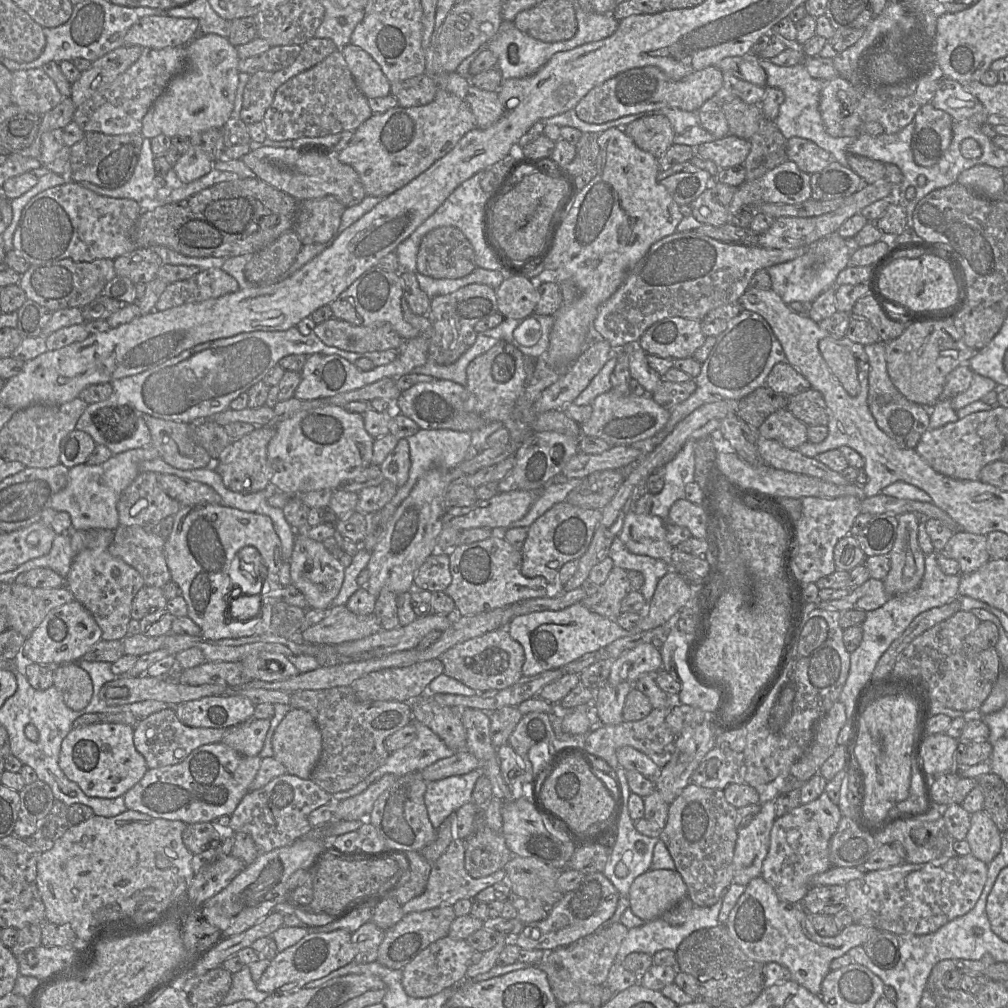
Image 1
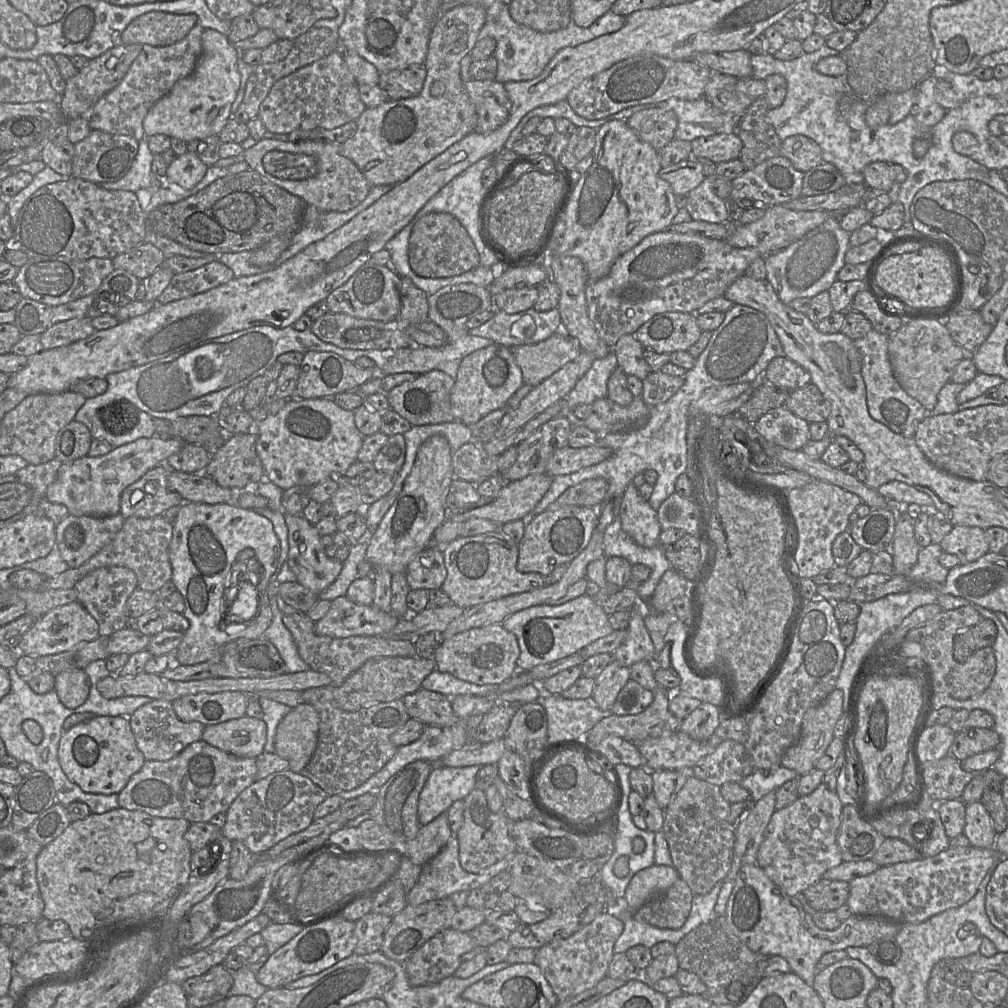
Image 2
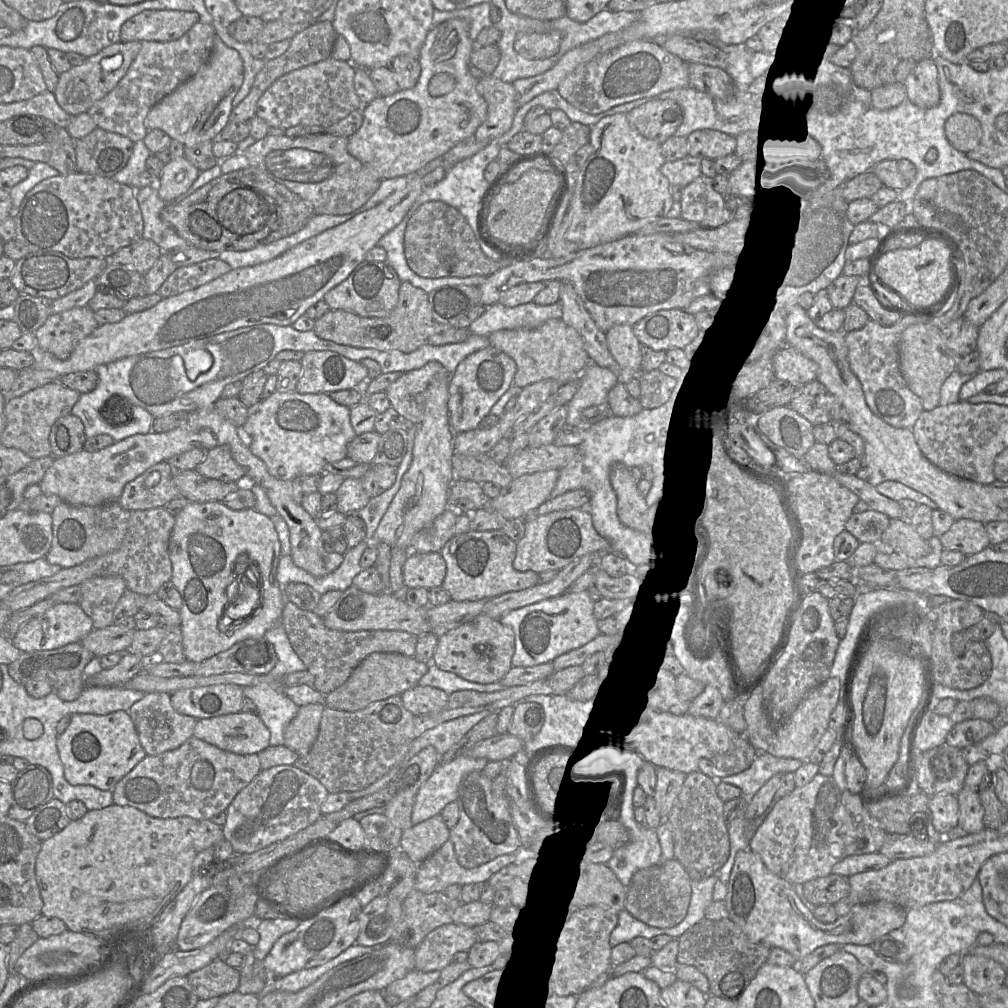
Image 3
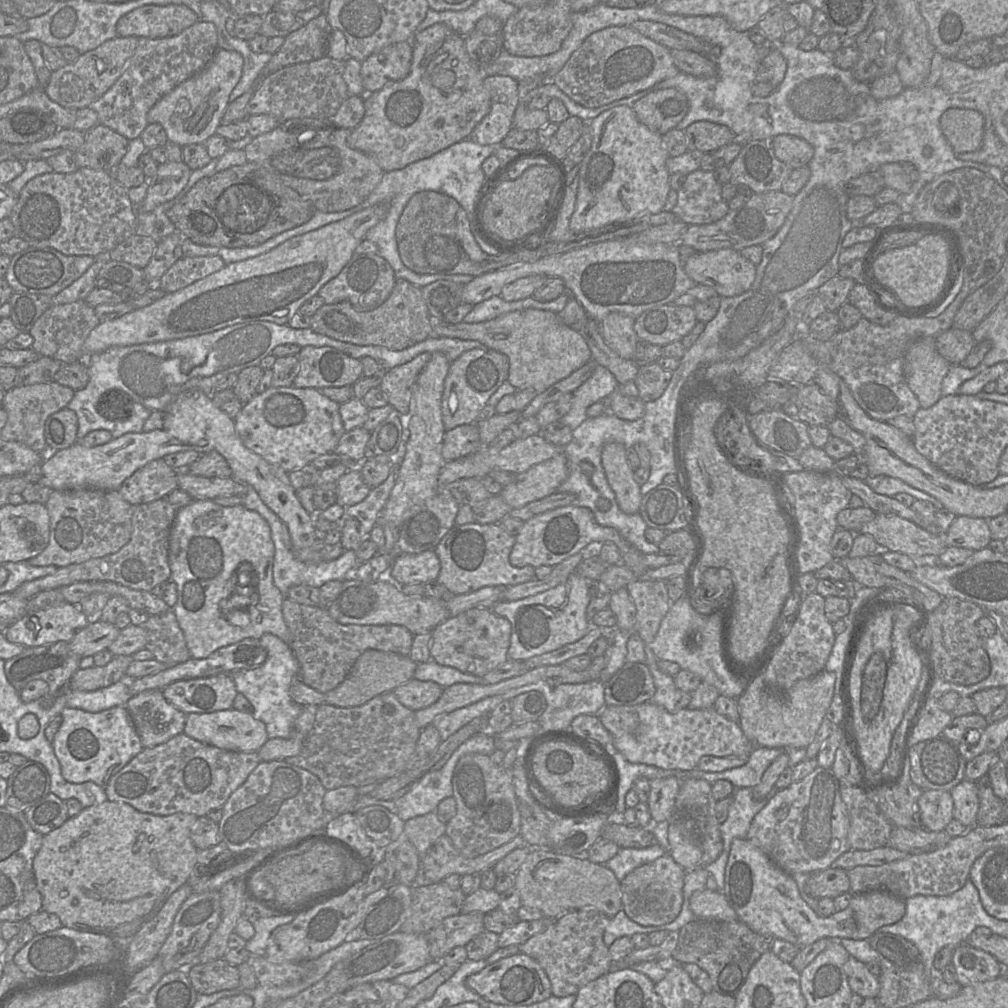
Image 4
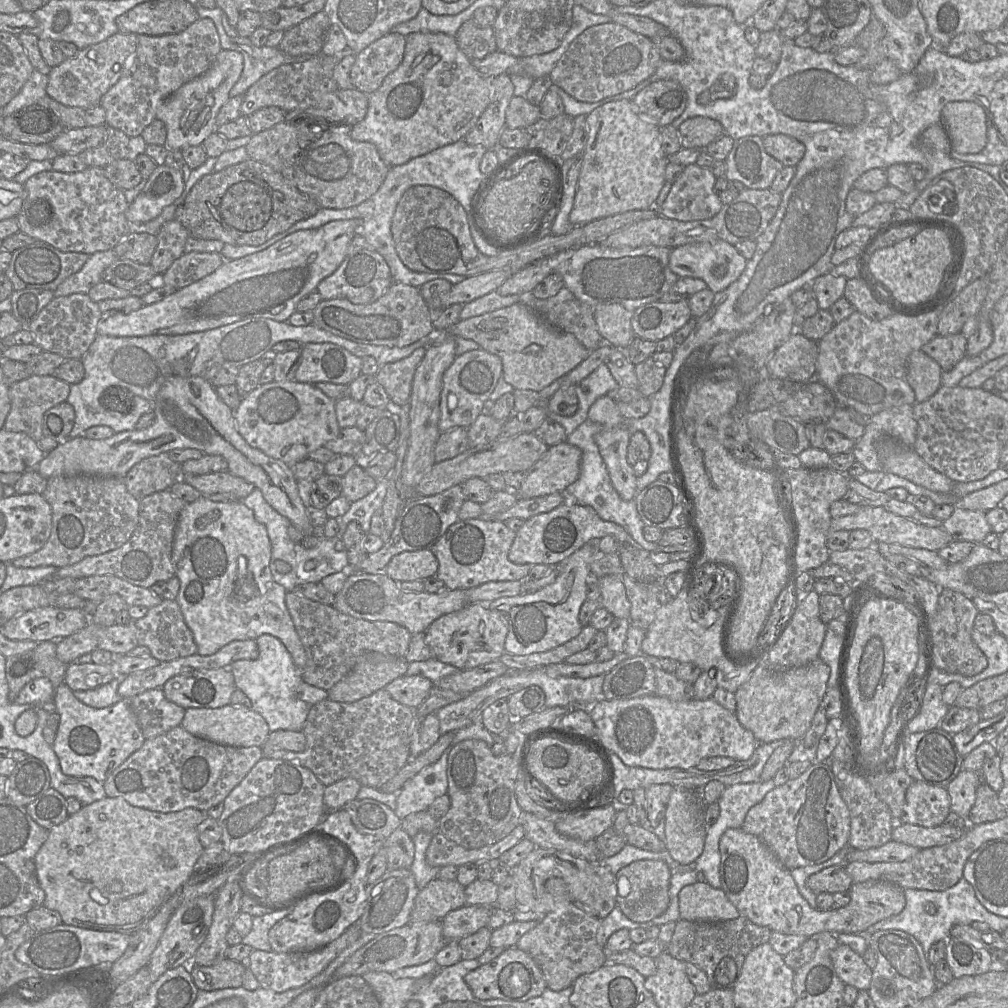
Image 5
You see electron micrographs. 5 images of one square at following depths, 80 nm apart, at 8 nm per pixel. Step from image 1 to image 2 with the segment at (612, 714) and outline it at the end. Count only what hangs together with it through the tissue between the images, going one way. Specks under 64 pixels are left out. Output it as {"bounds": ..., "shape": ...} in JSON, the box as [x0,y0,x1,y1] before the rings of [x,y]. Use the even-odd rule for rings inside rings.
{"bounds":[593,659,630,713],"shape":[[[613,659],[595,680],[593,698],[599,708],[611,713],[619,692],[630,679],[629,667]]]}

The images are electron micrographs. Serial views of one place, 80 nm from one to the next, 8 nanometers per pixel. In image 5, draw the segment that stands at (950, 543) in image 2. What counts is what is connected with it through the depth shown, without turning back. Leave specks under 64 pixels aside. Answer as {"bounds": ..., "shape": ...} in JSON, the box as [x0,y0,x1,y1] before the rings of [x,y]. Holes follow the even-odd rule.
{"bounds":[943,507,992,544],"shape":[[[956,507],[952,515],[943,522],[943,528],[954,541],[968,541],[981,544],[992,531],[986,519],[986,512]]]}

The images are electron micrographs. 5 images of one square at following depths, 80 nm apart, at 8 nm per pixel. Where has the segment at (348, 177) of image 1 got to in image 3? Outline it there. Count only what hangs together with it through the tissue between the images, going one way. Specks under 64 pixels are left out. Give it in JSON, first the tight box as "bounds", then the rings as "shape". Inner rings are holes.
{"bounds":[243,134,380,215],"shape":[[[268,134],[256,140],[243,153],[250,166],[263,171],[272,180],[301,196],[314,208],[315,214],[345,215],[363,206],[375,193],[380,179],[347,151],[348,138],[328,134],[309,134],[298,137]]]}

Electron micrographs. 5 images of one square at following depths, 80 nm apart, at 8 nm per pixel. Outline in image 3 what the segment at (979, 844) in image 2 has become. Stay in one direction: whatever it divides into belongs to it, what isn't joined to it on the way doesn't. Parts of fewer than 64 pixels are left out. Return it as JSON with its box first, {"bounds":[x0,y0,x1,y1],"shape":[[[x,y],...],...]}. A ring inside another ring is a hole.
{"bounds":[956,787,984,834],"shape":[[[963,787],[956,798],[959,804],[958,826],[968,834],[984,830],[984,810],[977,790]]]}

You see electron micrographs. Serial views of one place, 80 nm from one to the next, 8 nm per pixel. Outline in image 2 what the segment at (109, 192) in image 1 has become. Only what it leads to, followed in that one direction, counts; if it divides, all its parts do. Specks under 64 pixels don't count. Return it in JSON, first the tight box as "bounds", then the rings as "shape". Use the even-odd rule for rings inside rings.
{"bounds":[100,137,154,192],"shape":[[[147,137],[139,141],[137,154],[129,171],[119,180],[100,184],[108,190],[123,190],[136,192],[149,188],[151,183],[151,163],[154,154],[150,151]]]}

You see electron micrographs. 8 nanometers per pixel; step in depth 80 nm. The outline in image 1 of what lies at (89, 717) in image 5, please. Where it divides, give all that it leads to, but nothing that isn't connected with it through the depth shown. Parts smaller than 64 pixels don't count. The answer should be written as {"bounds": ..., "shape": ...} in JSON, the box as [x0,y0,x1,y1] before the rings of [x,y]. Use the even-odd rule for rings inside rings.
{"bounds":[59,723,148,797],"shape":[[[99,723],[73,728],[64,738],[59,767],[89,797],[124,796],[148,771],[145,758],[134,745],[134,728],[121,723]]]}

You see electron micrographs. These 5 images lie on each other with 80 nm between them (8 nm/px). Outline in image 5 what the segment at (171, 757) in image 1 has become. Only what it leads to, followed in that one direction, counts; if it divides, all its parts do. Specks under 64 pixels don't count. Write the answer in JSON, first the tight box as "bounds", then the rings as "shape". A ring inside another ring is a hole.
{"bounds":[127,688,185,739],"shape":[[[153,688],[127,700],[145,739],[180,726],[185,709],[167,700],[162,688]]]}

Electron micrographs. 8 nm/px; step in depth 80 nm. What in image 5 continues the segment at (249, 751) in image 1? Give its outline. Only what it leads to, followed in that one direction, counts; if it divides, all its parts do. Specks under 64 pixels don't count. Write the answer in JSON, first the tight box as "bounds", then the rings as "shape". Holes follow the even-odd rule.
{"bounds":[180,704,270,747],"shape":[[[230,704],[219,708],[187,708],[180,726],[199,738],[234,747],[262,747],[270,733],[266,721],[257,712]]]}

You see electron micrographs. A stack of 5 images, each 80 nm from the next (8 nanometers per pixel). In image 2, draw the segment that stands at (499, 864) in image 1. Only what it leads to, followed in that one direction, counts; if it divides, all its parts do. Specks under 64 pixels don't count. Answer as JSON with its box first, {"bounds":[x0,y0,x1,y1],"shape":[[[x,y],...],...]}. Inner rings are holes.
{"bounds":[456,787,518,874],"shape":[[[475,787],[463,801],[463,823],[456,834],[459,861],[465,871],[477,874],[501,859],[510,858],[518,848],[510,833],[511,821],[503,812],[493,813],[489,809],[485,791]]]}

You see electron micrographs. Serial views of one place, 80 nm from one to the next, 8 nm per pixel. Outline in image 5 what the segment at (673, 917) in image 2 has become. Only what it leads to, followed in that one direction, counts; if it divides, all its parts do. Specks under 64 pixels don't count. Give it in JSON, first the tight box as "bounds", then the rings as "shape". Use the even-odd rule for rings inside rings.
{"bounds":[614,860,671,923],"shape":[[[637,860],[621,868],[614,875],[617,906],[633,922],[645,923],[659,917],[670,904],[671,875],[669,866],[660,860]]]}

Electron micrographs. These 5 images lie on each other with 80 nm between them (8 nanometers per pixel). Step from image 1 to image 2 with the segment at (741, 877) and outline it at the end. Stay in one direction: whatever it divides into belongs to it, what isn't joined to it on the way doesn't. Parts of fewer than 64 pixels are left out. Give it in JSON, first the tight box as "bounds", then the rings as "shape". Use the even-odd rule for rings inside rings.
{"bounds":[734,791,776,864],"shape":[[[772,791],[759,799],[747,817],[740,823],[737,829],[735,829],[736,839],[734,853],[741,858],[742,864],[757,864],[757,854],[761,843],[763,842],[765,830],[773,813],[776,811],[775,795],[776,793]]]}

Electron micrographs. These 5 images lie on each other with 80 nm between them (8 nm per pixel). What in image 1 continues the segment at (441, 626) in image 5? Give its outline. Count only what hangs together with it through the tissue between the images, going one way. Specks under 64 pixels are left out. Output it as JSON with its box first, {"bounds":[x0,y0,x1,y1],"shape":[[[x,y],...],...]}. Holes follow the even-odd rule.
{"bounds":[439,628,525,692],"shape":[[[499,628],[453,646],[439,659],[444,665],[445,675],[478,692],[486,692],[516,683],[523,676],[525,654],[523,647],[510,636],[506,628]]]}

